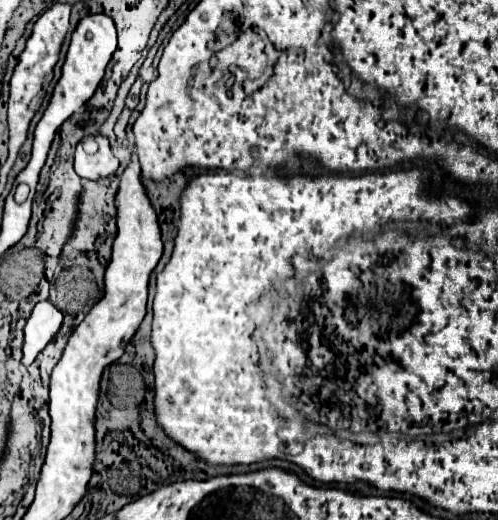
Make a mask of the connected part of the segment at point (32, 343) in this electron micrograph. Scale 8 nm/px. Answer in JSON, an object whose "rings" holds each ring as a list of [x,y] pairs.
{"rings":[[[37,302],[27,326],[25,326],[25,344],[23,344],[23,364],[29,366],[43,348],[55,340],[59,328],[63,326],[63,312],[57,310],[51,302]]]}

